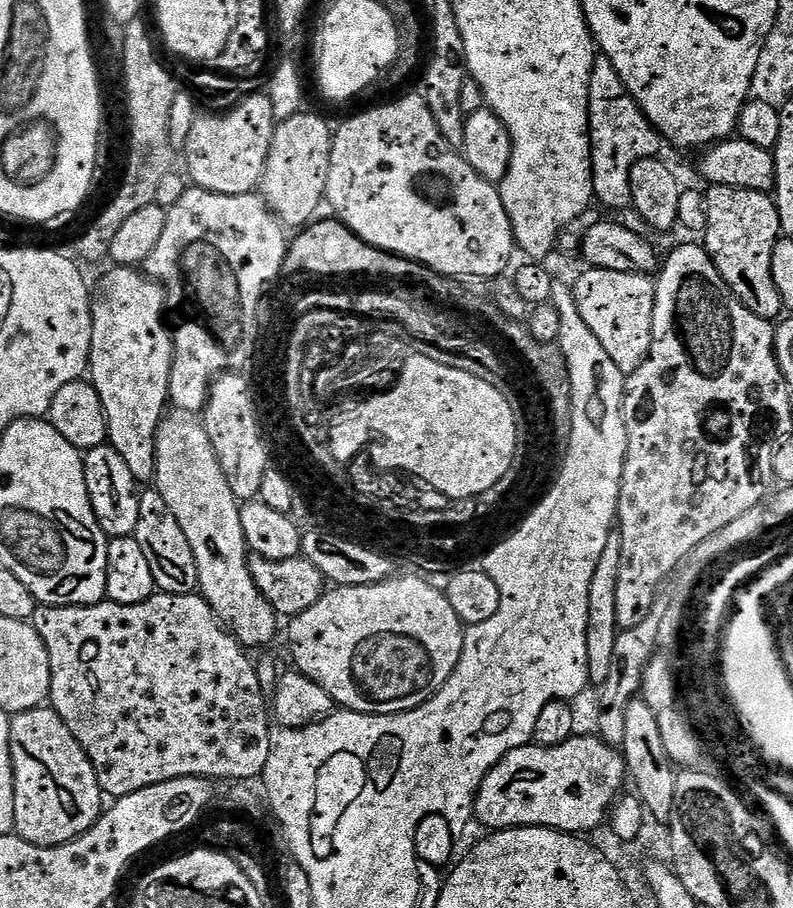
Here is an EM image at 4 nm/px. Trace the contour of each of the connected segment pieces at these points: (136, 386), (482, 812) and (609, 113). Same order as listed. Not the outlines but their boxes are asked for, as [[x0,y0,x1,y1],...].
[[90,266,174,474],[474,735,626,834],[588,55,662,192]]

